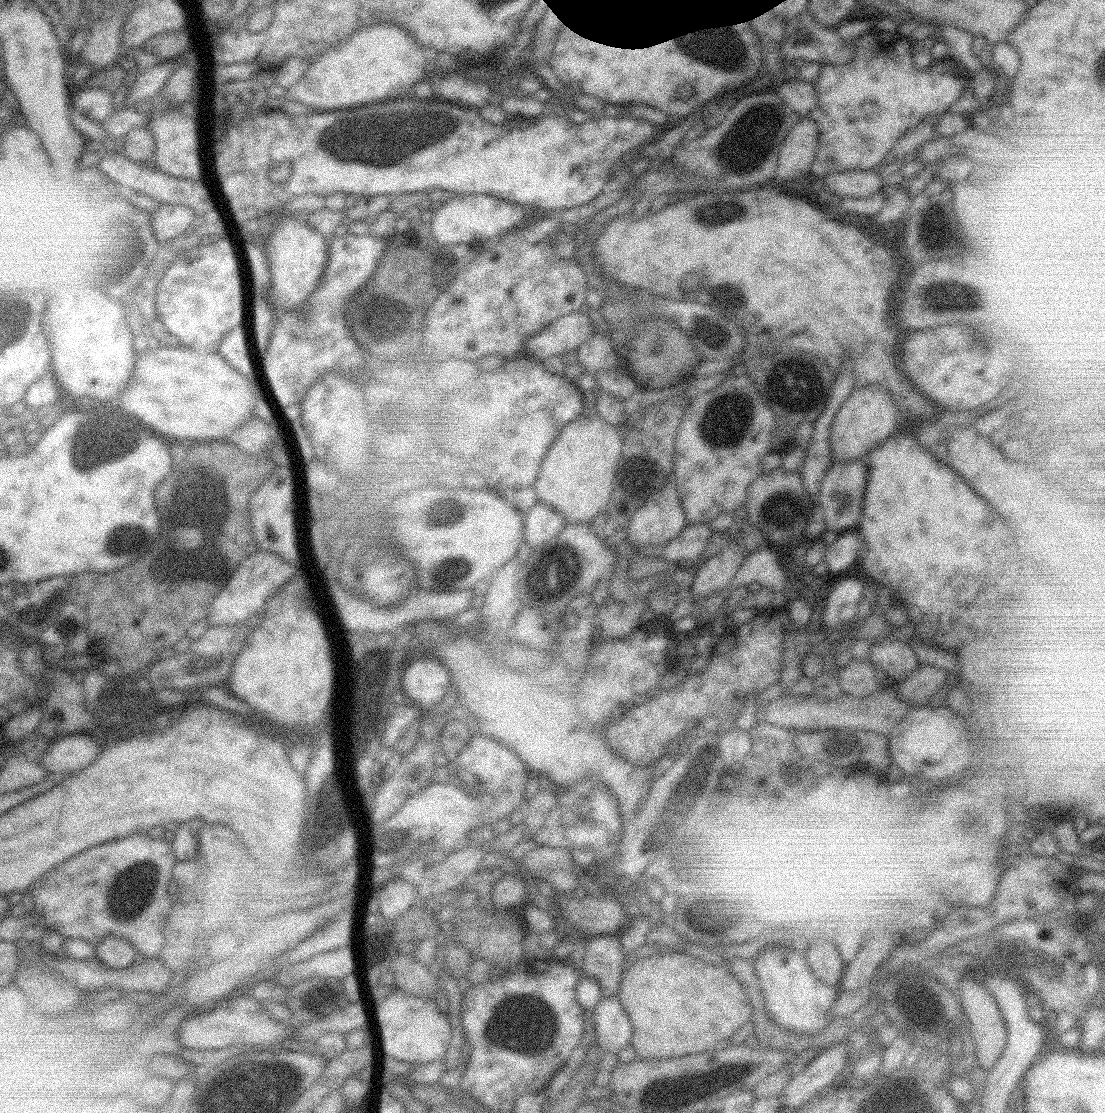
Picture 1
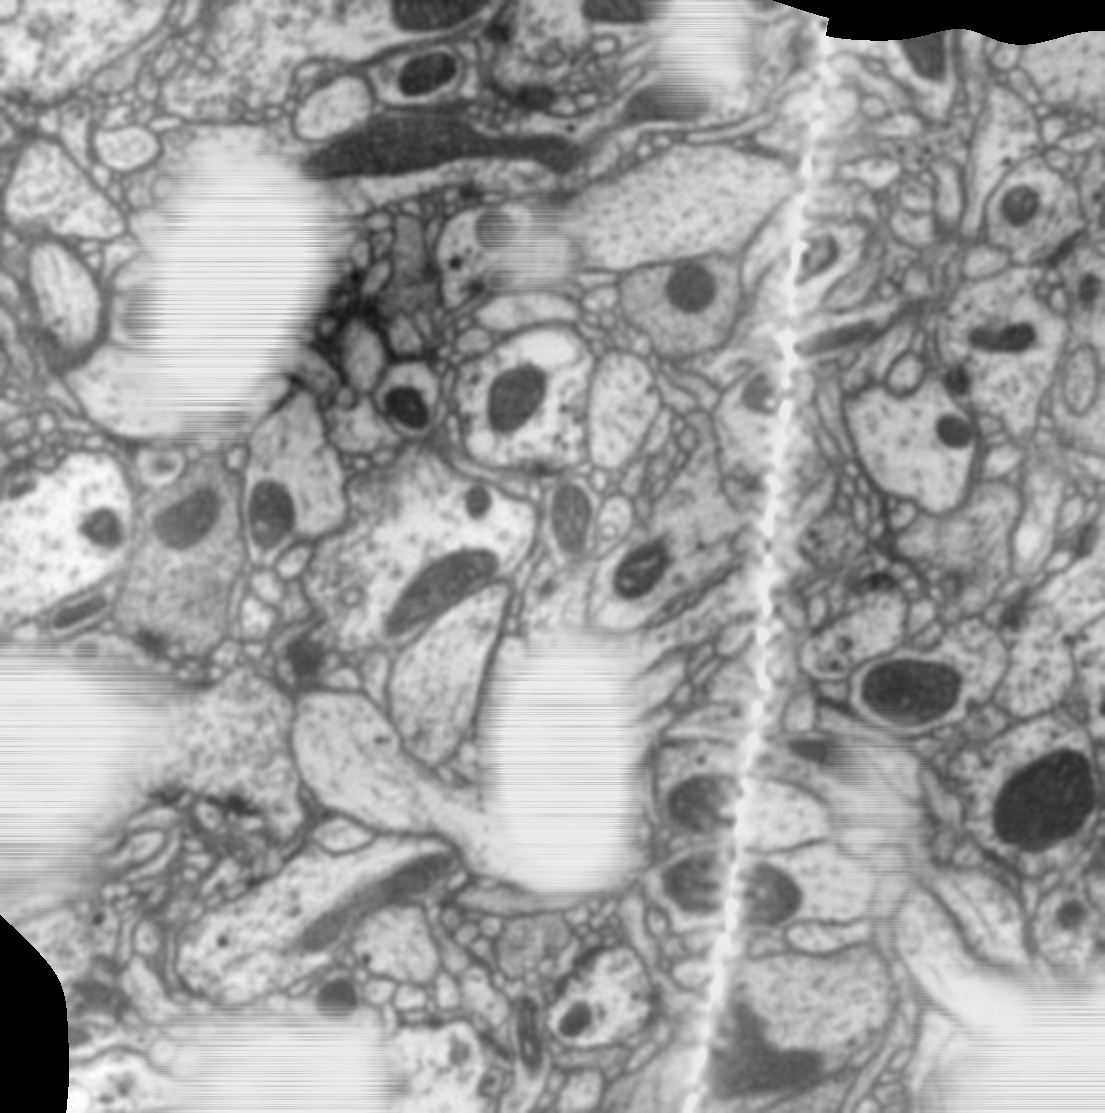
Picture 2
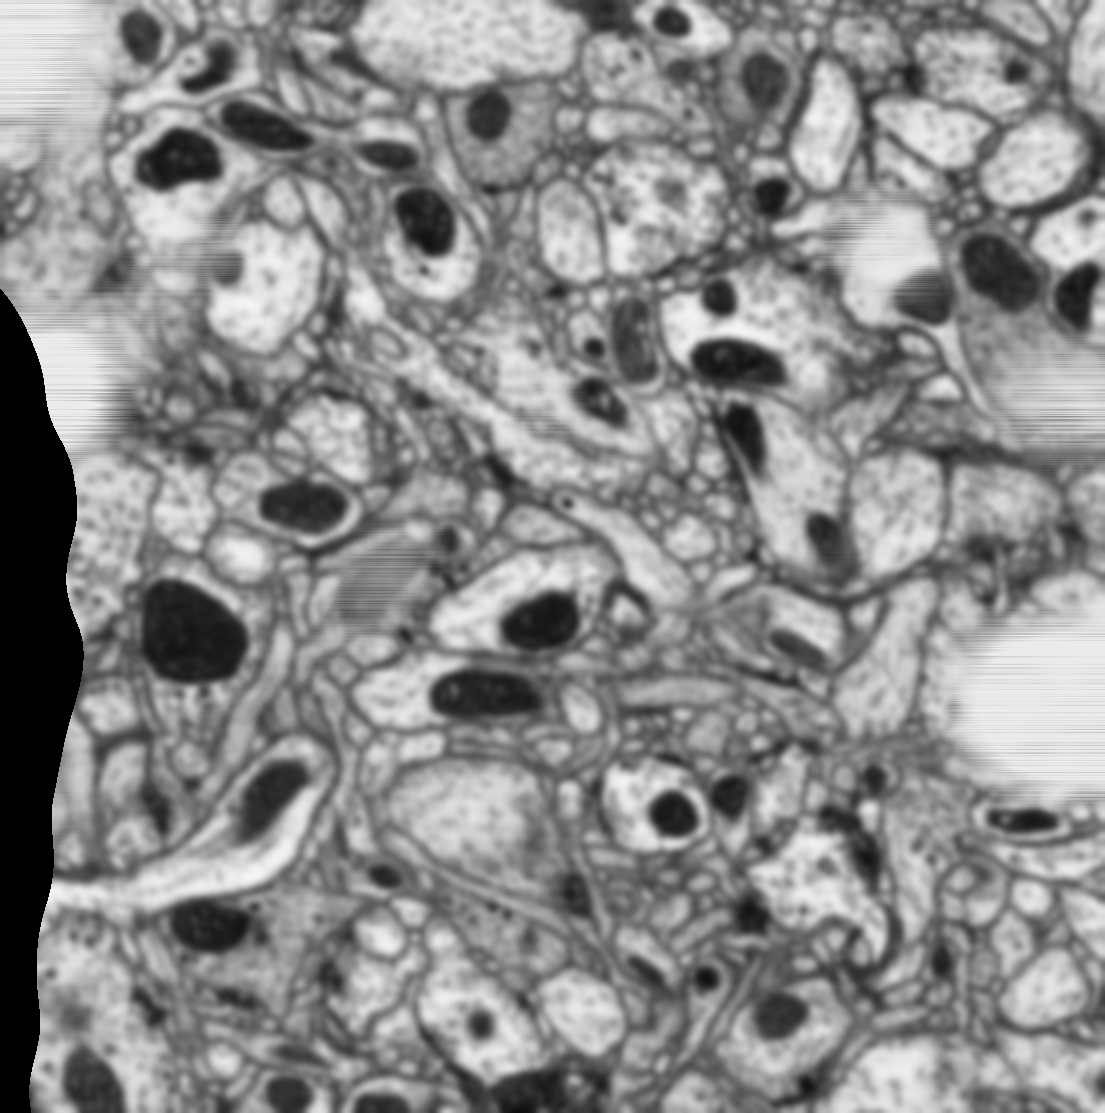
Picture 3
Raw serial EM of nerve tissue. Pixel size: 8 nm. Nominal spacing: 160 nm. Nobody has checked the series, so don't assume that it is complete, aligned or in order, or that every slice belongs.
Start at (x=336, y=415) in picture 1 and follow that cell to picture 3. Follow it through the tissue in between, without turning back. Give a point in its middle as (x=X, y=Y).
(x=833, y=123)

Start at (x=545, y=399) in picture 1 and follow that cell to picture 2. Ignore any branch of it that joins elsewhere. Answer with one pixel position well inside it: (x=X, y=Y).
(x=523, y=406)

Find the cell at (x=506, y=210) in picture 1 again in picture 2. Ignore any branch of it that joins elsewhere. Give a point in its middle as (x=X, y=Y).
(x=471, y=242)

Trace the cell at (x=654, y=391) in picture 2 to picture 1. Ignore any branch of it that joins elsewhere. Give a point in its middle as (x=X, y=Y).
(x=576, y=476)

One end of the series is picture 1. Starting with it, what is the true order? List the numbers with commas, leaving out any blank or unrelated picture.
1, 3, 2

